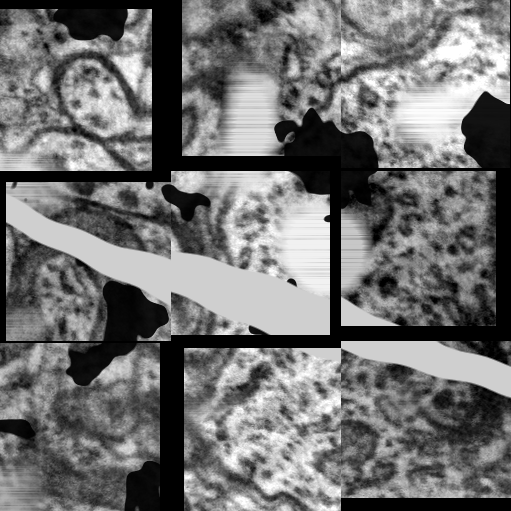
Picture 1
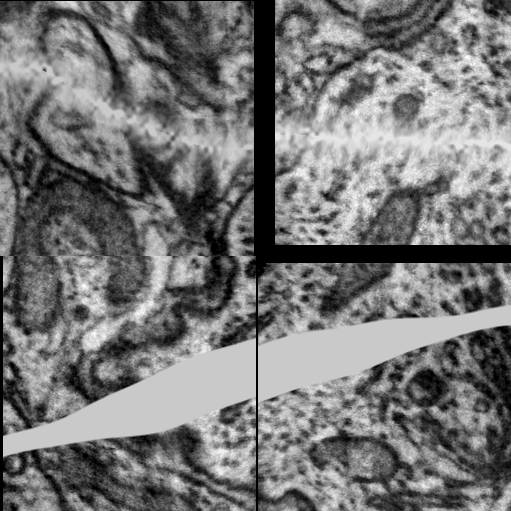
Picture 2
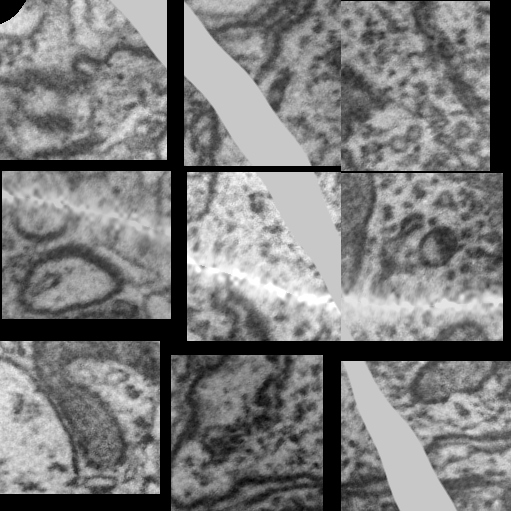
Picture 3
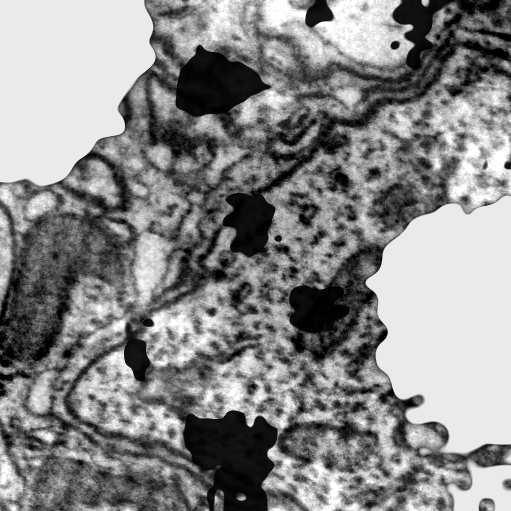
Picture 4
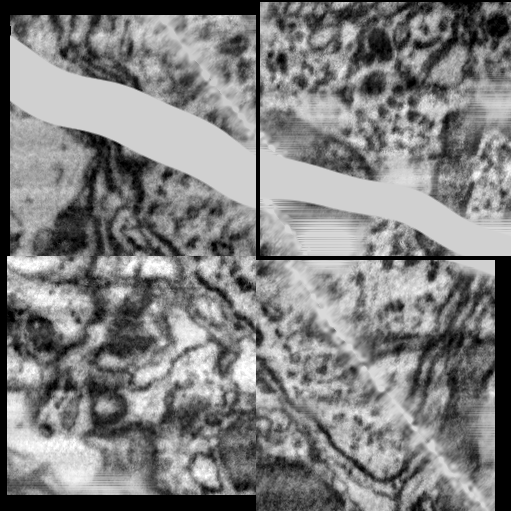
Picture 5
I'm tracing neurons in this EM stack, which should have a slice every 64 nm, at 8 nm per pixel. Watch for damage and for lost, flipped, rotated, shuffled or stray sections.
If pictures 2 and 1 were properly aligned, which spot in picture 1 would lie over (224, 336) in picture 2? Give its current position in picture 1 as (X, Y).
(221, 389)

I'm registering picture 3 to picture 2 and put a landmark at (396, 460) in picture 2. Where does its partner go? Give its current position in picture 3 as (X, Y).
(476, 325)

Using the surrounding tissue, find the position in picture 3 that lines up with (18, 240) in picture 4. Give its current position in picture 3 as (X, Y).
(37, 379)

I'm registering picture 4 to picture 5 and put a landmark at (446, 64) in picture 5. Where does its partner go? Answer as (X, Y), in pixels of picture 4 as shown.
(423, 434)

